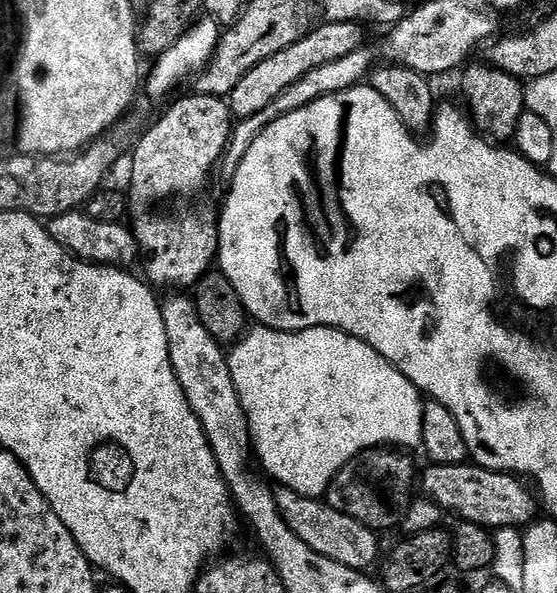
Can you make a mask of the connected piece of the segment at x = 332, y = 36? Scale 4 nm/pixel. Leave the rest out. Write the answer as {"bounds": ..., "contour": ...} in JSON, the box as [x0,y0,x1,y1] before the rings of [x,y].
{"bounds":[229,21,364,119],"contour":[[[324,21],[316,25],[304,38],[297,40],[297,44],[289,44],[289,48],[269,56],[269,60],[261,60],[257,68],[249,68],[249,72],[241,76],[241,84],[237,84],[237,88],[233,88],[233,92],[229,95],[232,115],[236,119],[257,116],[257,112],[269,108],[269,104],[273,104],[273,100],[277,100],[277,96],[281,96],[285,88],[297,84],[301,76],[306,76],[315,68],[322,68],[333,60],[342,60],[351,52],[360,50],[364,45],[361,27],[359,22]]]}

